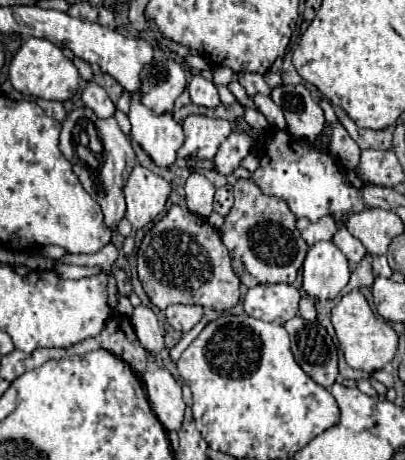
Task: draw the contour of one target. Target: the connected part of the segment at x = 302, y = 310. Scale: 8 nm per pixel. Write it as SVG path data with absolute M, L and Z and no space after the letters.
M303 297L299 301L299 315L307 321L315 321L315 303L311 297Z

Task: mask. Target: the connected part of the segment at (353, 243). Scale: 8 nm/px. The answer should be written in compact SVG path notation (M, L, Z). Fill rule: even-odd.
M341 227L341 229L333 235L333 243L343 251L343 255L347 257L347 261L349 261L351 265L357 265L357 263L363 259L363 255L367 253L365 247L363 247L363 243L361 243L359 239L355 239L345 227Z

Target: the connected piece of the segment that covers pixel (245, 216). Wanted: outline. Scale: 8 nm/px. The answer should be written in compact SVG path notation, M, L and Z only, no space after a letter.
M237 179L233 191L235 205L219 229L223 243L231 253L233 271L245 287L257 287L265 283L293 283L309 247L295 227L297 219L287 207L287 201L279 197L267 197L253 183L253 179Z

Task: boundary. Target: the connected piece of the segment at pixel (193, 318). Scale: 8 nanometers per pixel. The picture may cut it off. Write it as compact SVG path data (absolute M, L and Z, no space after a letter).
M171 305L165 309L165 317L167 317L167 323L175 331L187 333L189 329L193 329L195 323L201 321L203 307L199 307L199 305Z

